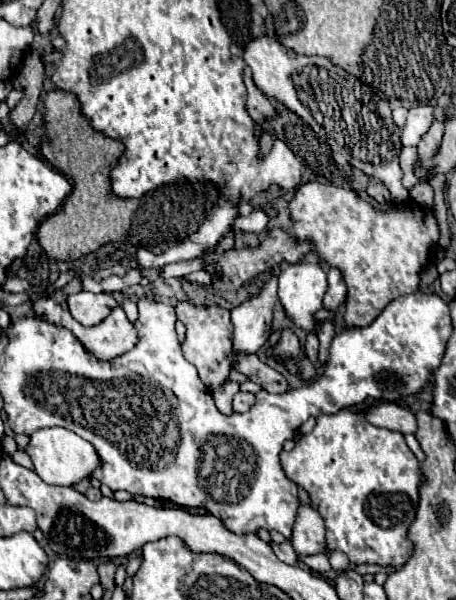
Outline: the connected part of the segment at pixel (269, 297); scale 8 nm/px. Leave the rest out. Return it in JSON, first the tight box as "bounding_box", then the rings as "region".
{"bounding_box":[231,278,277,354],"region":[[[271,278],[257,298],[231,310],[233,322],[233,352],[235,354],[255,354],[271,334],[273,304],[277,300],[277,278]]]}

